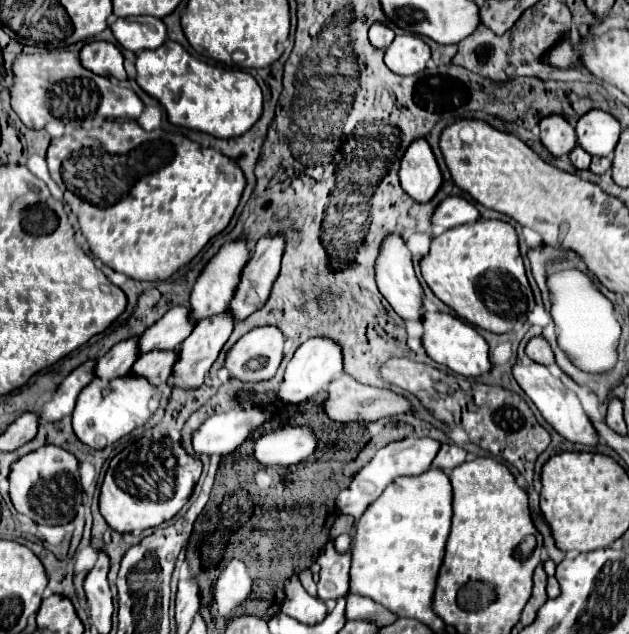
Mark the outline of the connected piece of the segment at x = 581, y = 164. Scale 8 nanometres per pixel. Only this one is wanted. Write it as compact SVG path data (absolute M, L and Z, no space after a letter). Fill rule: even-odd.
M576 146L568 156L570 156L570 162L572 162L578 170L588 170L592 156L590 156L582 146Z

